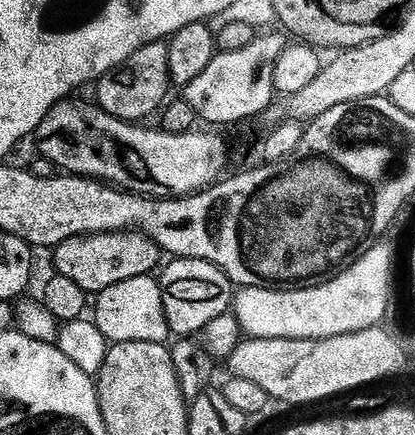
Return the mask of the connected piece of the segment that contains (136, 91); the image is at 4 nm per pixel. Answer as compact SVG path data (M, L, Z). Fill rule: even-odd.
M163 41L141 47L125 63L118 65L94 82L94 100L100 109L119 121L140 122L143 116L158 110L168 100L167 89L172 88L171 76L168 73L167 46ZM159 105L159 106L158 106Z

